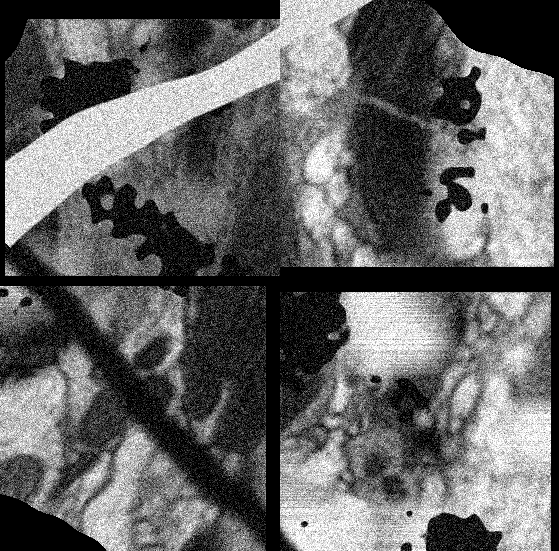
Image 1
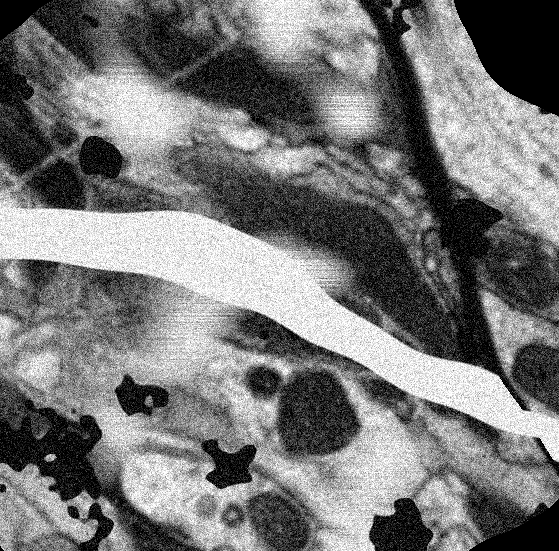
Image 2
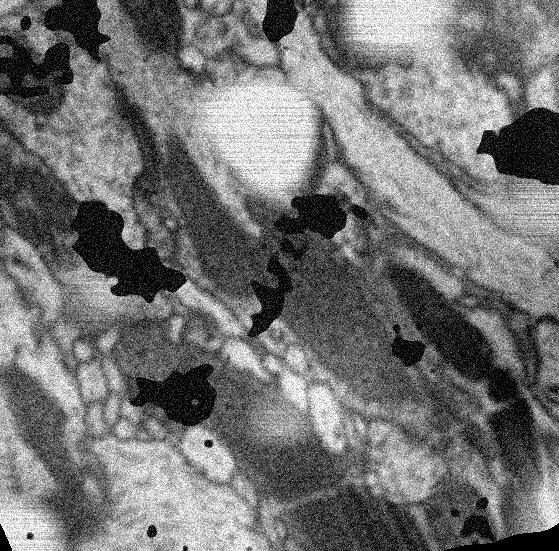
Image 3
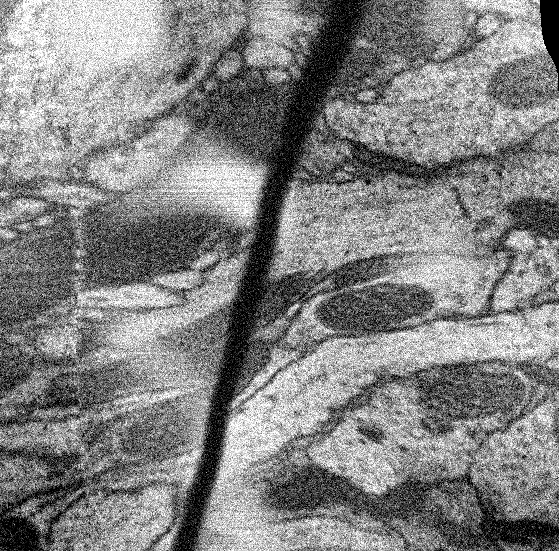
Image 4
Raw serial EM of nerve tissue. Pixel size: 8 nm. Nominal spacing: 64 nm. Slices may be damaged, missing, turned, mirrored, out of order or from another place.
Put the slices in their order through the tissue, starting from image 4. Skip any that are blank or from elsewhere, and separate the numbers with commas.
4, 3, 1, 2

